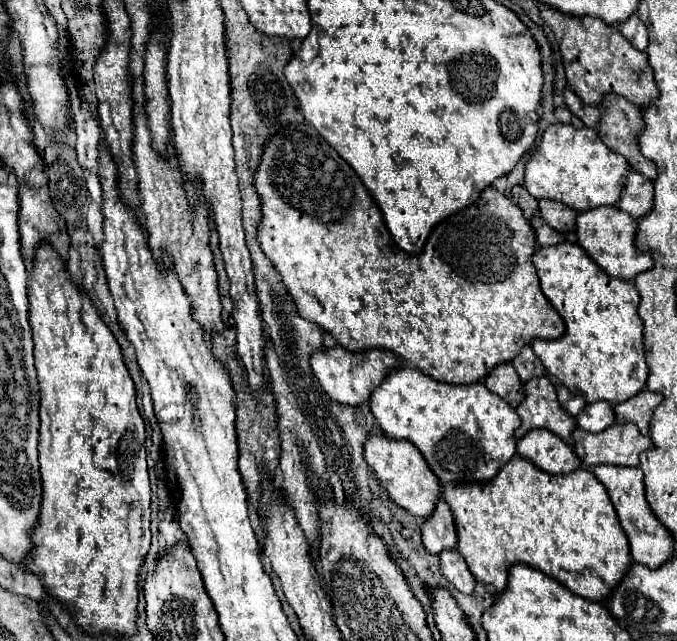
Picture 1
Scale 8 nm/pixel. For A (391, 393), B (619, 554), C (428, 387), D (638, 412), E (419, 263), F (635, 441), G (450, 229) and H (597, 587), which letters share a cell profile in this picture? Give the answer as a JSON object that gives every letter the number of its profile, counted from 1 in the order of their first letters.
{"A":1,"B":2,"C":1,"D":3,"E":4,"F":5,"G":4,"H":2}

